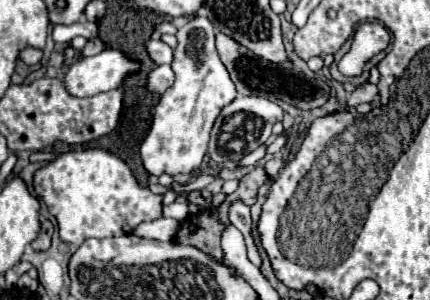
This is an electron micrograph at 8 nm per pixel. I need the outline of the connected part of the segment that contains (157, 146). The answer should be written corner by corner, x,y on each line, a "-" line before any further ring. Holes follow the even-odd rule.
194,16
192,20
184,22
178,32
178,46
174,48
174,84
164,92
160,102
154,110
154,120
150,126
148,136
140,146
140,158
146,172
160,174
190,174
200,168
202,158
208,148
210,130
214,120
218,118
220,110
236,98
234,82
224,68
216,44
214,44
214,26
204,16
-
196,106
196,108
194,108
-
200,106
200,108
198,108

